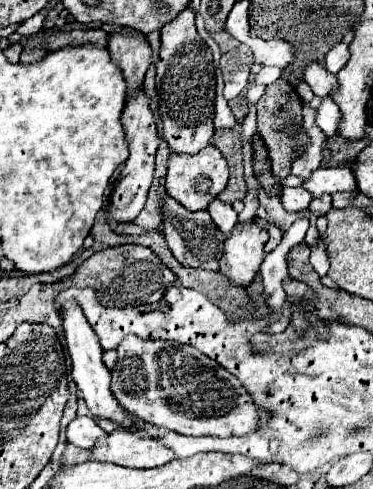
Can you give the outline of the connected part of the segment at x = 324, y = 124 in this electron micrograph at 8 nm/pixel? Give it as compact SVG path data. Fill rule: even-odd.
M322 98L322 106L318 108L316 124L322 128L322 132L328 138L334 138L334 136L340 136L338 122L342 122L342 114L338 110L338 104L332 98Z

